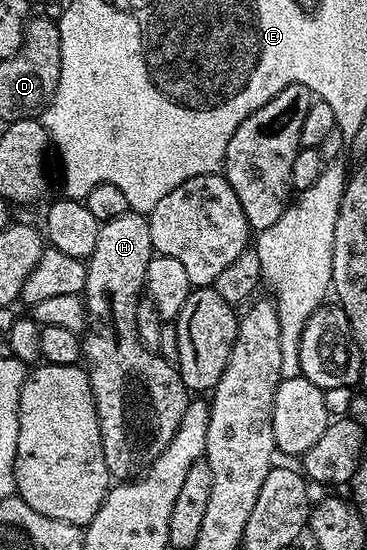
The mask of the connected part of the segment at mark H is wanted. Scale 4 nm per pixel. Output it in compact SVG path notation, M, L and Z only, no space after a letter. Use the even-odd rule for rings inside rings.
M130 209L122 213L122 217L100 224L98 245L94 245L94 253L86 261L88 272L82 298L88 309L88 326L82 339L82 359L100 418L108 474L116 481L127 481L142 474L157 459L162 449L170 445L174 433L178 433L182 413L186 413L190 402L190 392L184 386L179 370L159 353L142 345L138 337L136 310L145 290L144 278L153 254L148 215Z

